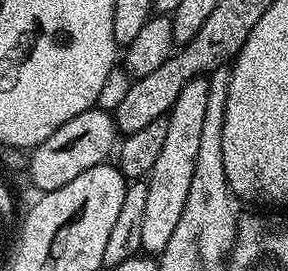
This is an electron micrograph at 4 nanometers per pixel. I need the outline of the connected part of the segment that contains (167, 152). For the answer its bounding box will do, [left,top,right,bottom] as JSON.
[140,78,208,254]

